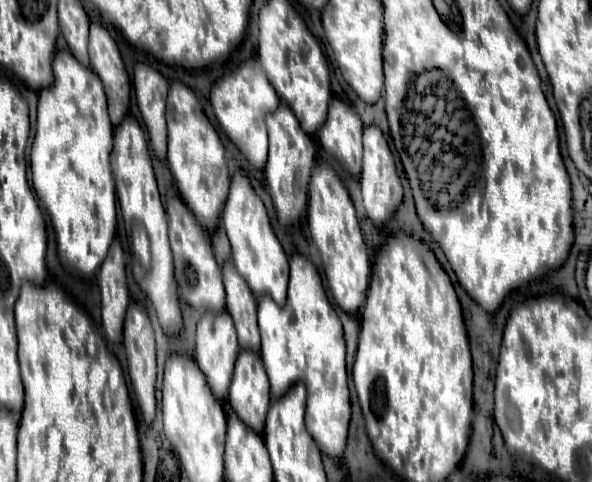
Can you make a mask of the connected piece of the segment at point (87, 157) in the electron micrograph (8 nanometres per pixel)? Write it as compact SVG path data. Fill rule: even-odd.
M70 51L56 53L52 61L54 85L40 91L36 135L30 151L30 167L34 189L52 217L56 229L56 251L62 267L72 275L92 279L102 261L106 259L108 247L116 233L116 187L112 183L112 125L106 107L106 95L98 75L82 67Z

